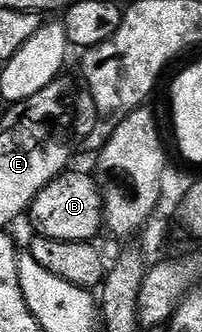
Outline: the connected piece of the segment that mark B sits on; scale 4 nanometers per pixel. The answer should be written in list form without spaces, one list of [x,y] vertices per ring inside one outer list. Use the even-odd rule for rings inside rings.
[[[72,172],[61,173],[33,199],[30,218],[32,217],[32,225],[39,236],[49,237],[55,241],[92,241],[95,233],[102,229],[102,202],[97,182],[84,173]]]

